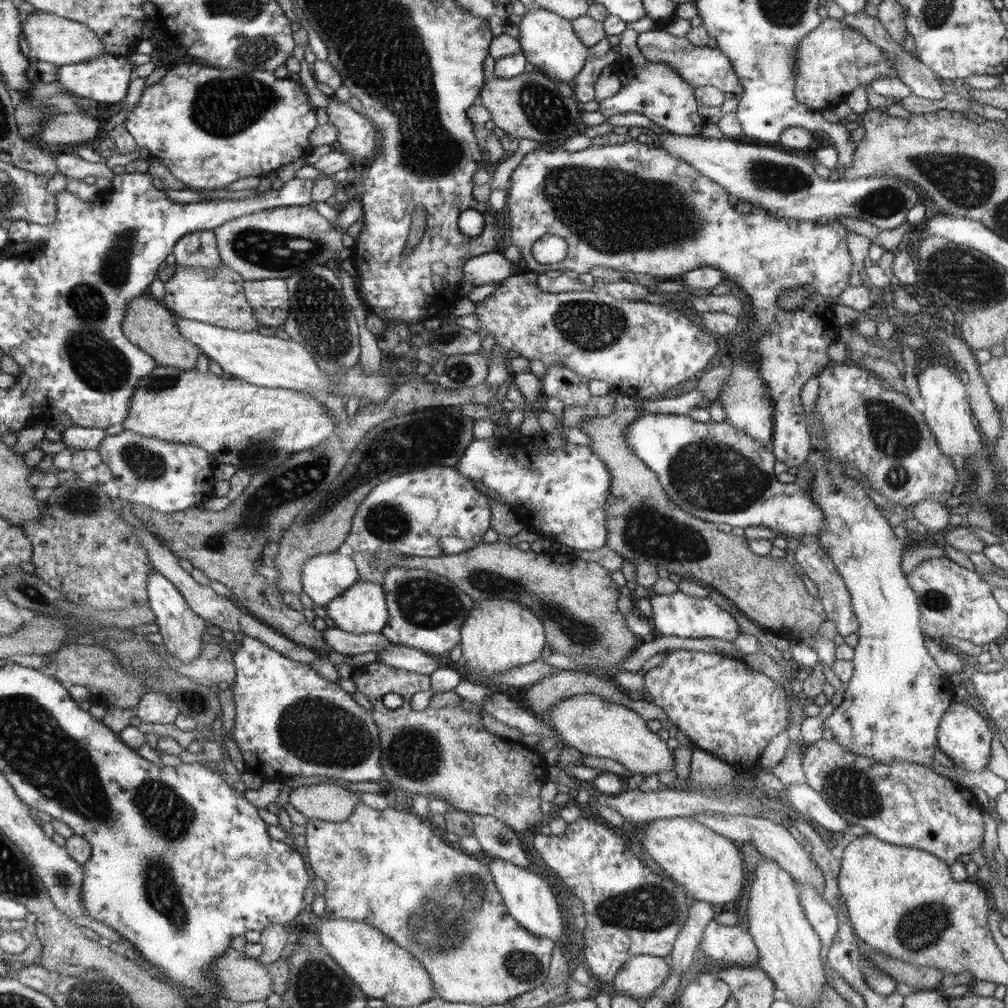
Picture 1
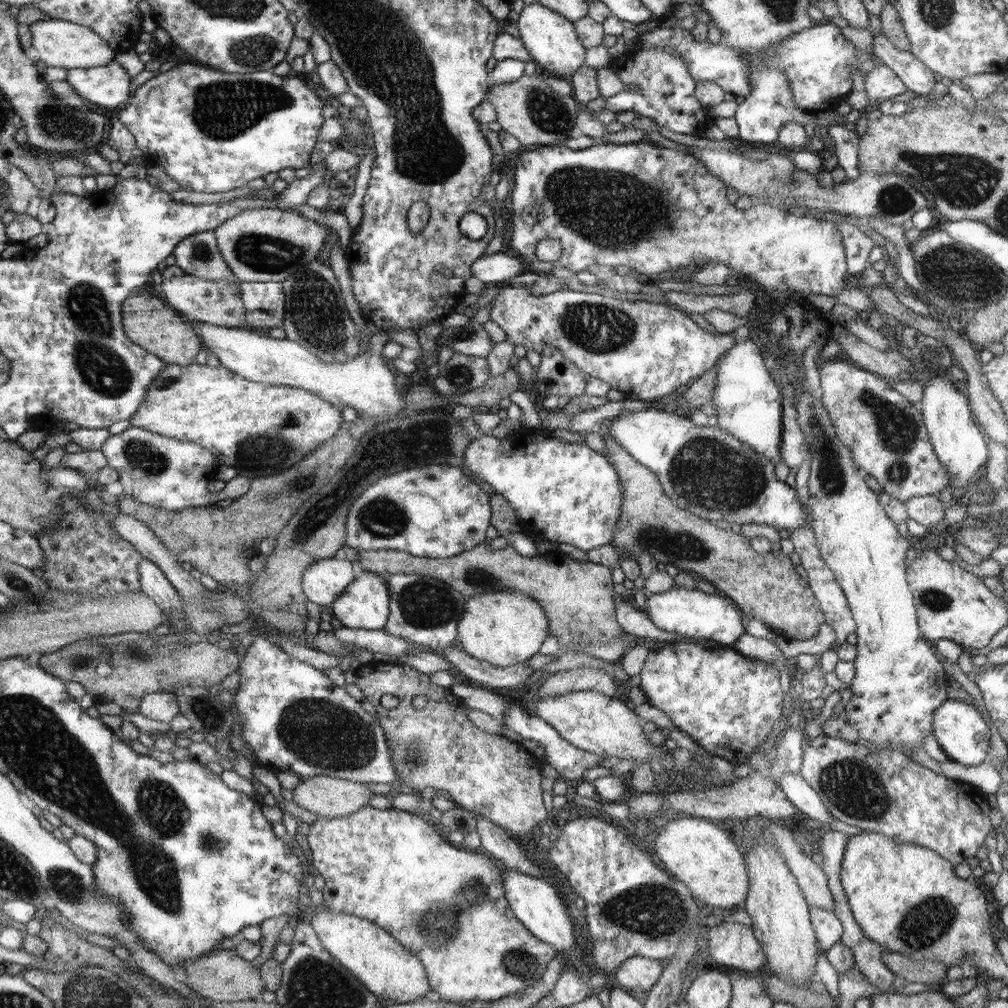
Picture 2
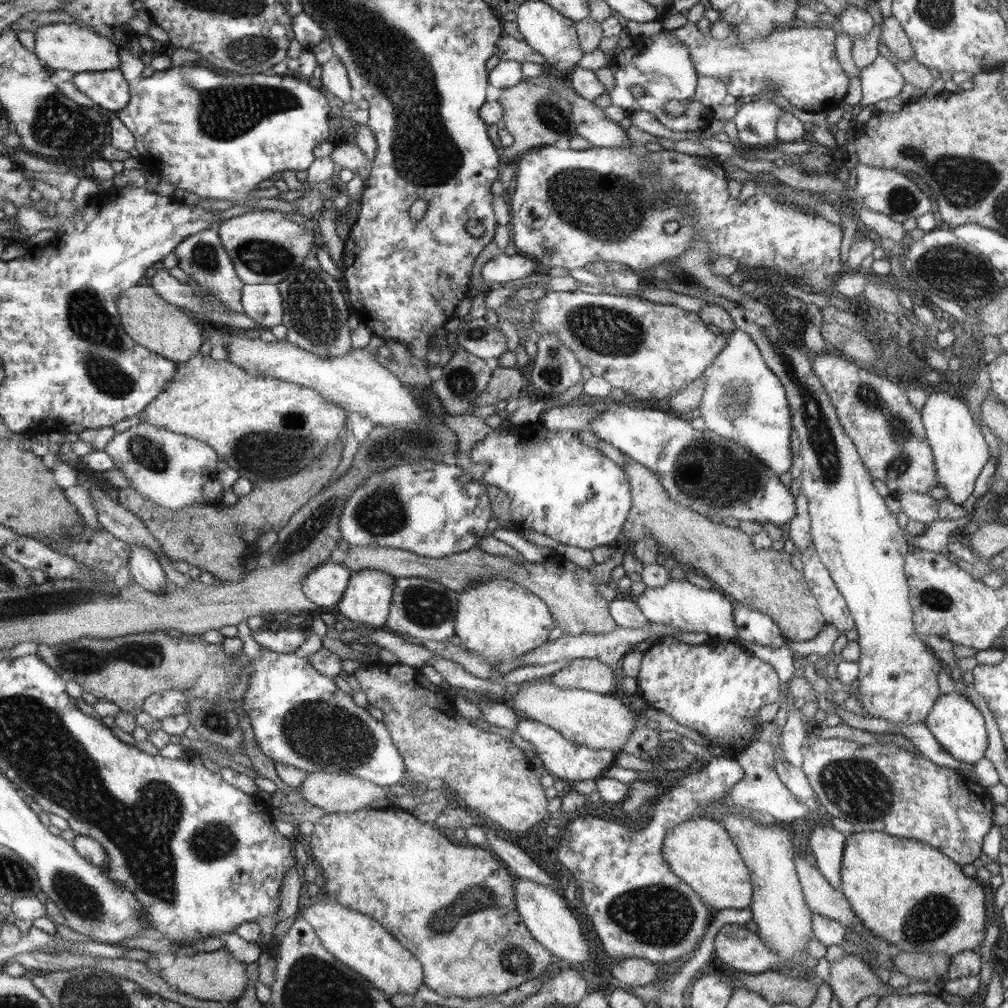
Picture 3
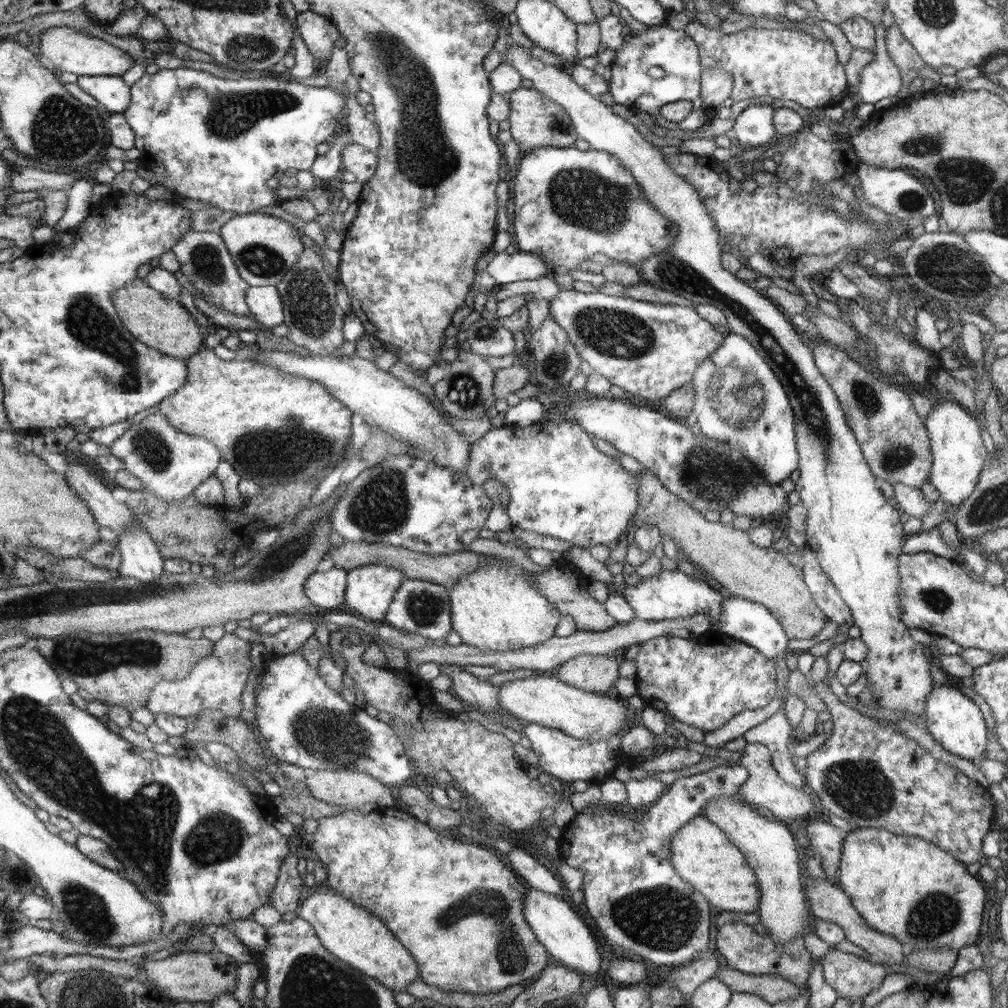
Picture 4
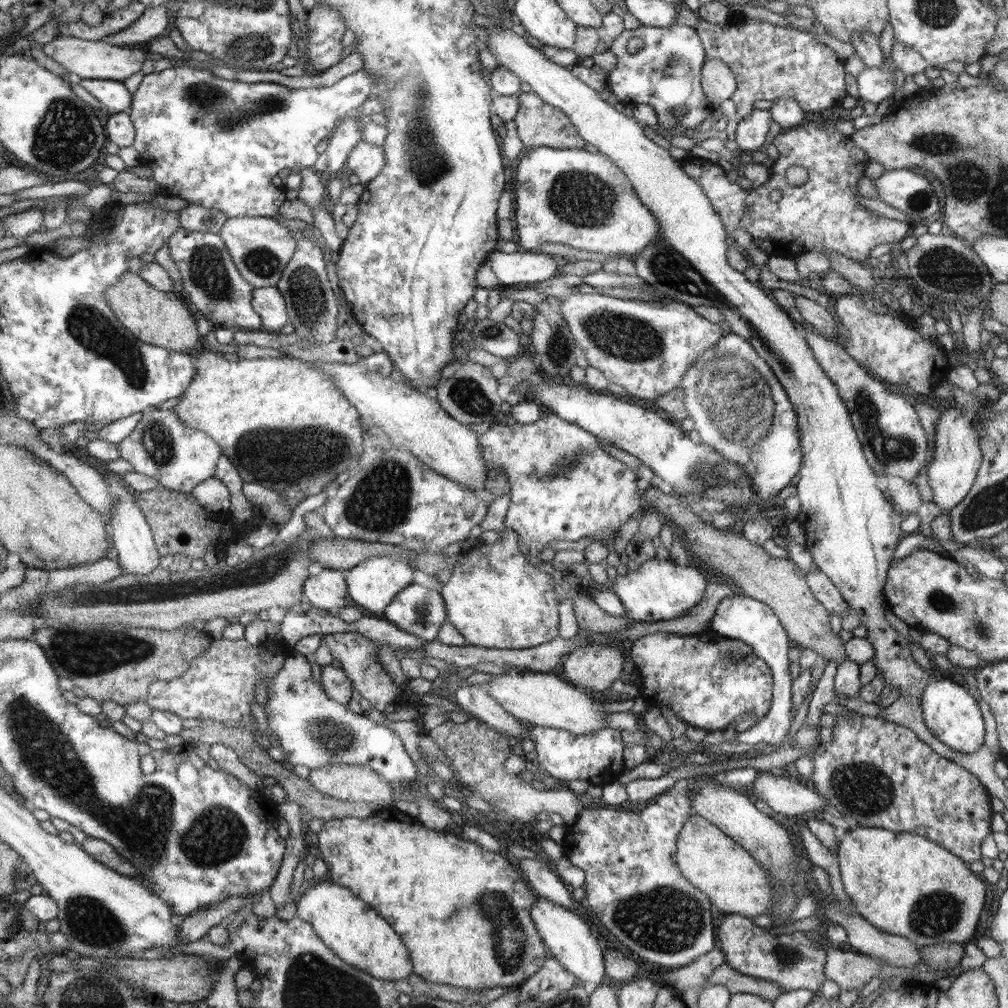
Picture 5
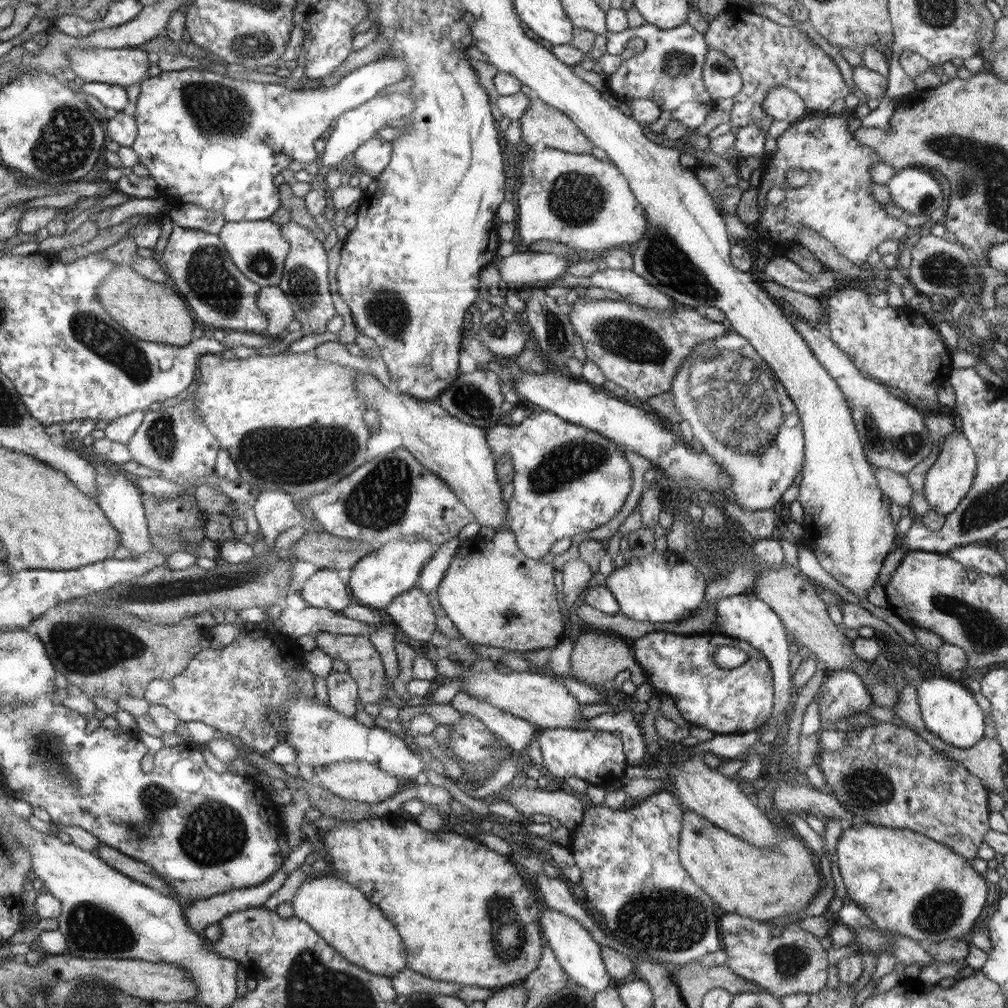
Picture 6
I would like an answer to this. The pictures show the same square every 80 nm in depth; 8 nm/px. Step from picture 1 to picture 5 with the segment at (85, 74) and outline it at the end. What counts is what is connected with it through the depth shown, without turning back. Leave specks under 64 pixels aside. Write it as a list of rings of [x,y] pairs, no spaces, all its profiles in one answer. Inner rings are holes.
[[[77,80],[80,86],[90,92],[101,104],[104,104],[109,112],[124,112],[132,102],[130,92],[119,80]]]

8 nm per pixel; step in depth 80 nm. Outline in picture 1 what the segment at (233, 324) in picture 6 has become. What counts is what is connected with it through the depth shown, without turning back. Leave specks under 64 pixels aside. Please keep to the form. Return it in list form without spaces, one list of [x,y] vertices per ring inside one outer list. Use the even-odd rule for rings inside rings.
[[[196,231],[184,235],[175,244],[173,252],[176,264],[185,267],[215,269],[222,266],[218,238],[212,231]]]

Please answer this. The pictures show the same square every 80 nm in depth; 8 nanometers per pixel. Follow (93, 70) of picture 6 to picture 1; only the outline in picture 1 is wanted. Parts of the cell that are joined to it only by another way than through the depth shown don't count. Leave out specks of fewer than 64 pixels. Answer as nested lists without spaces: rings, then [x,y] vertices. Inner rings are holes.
[[[34,11],[24,20],[24,37],[28,41],[30,50],[36,52],[36,59],[48,64],[68,66],[68,64],[84,64],[102,58],[107,53],[107,48],[100,41],[100,36],[87,28],[86,24],[66,20],[56,13]]]

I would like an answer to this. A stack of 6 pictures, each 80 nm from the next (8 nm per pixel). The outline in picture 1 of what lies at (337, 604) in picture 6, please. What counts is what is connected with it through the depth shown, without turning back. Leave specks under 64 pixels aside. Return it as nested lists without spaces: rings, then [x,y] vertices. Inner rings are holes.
[[[337,551],[308,559],[301,577],[303,591],[315,604],[323,607],[358,582],[354,560]]]

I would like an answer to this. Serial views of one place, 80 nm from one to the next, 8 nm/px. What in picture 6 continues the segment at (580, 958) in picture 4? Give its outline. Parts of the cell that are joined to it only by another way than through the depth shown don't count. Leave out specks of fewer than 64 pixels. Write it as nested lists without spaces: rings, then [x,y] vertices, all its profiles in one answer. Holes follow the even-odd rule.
[[[550,907],[545,908],[544,912],[539,912],[539,918],[541,918],[544,938],[548,940],[548,946],[553,950],[560,966],[566,971],[570,982],[586,988],[592,994],[606,992],[608,988],[614,986],[611,975],[606,974],[607,968],[604,968],[603,956],[600,956],[600,943],[588,928],[574,917]]]

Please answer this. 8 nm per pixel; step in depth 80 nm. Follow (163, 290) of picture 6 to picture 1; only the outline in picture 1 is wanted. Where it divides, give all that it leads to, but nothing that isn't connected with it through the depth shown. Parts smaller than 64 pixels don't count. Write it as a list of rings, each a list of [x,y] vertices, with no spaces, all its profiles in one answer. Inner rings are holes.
[[[139,296],[128,304],[122,329],[127,339],[139,345],[144,352],[154,357],[158,366],[192,370],[196,368],[196,360],[200,348],[179,332],[178,317],[168,309],[164,302],[158,302],[153,296]]]

